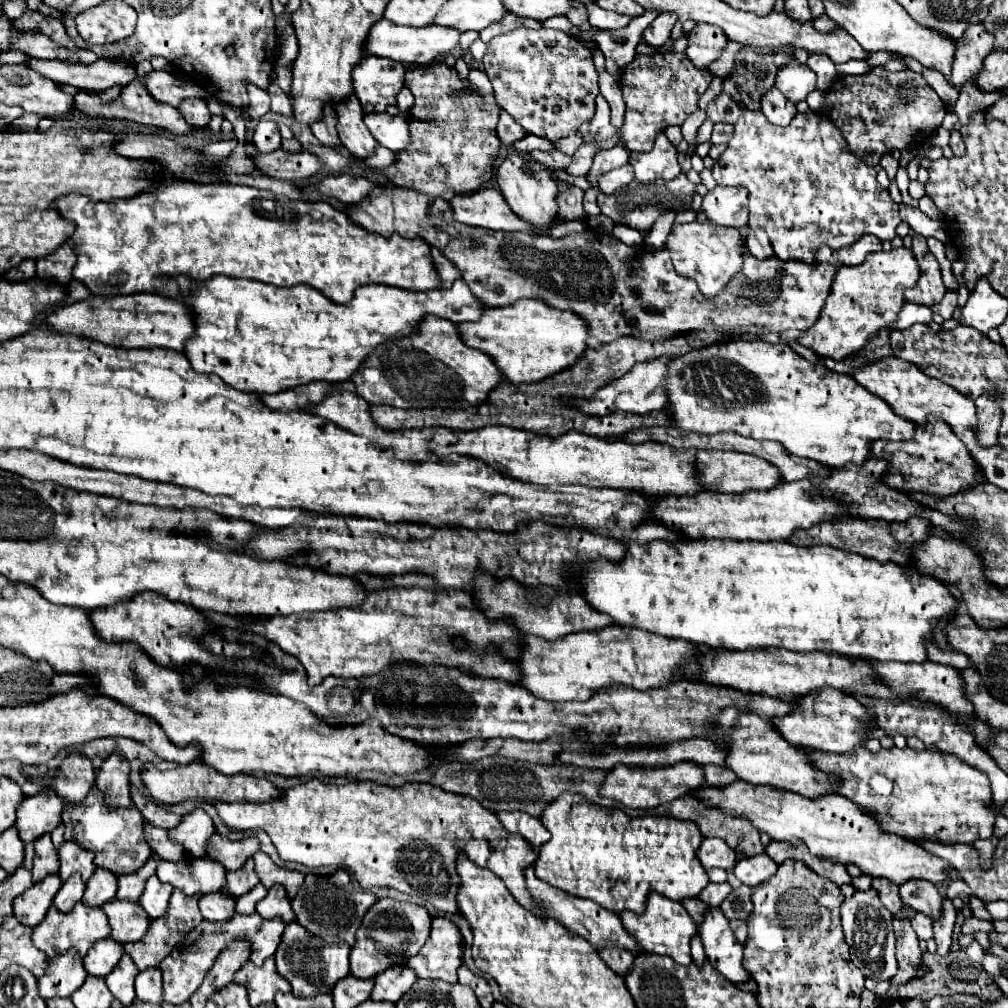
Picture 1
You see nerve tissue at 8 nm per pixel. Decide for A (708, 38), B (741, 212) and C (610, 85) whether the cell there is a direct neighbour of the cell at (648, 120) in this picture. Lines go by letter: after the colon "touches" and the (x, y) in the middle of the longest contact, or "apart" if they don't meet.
A: touches (693, 63)
B: apart
C: touches (624, 102)

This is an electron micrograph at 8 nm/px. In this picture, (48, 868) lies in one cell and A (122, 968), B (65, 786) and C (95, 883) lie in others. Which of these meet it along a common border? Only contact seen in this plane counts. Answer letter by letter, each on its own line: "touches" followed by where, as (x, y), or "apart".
A: apart
B: apart
C: apart

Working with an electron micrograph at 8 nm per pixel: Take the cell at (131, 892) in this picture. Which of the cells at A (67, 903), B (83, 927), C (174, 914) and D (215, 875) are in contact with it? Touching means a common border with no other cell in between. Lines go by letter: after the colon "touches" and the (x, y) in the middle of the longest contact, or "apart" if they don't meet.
A: apart
B: apart
C: apart
D: touches (156, 867)

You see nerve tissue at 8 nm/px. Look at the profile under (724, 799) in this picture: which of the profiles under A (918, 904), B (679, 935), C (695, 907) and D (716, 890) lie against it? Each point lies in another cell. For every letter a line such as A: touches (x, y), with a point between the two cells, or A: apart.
A: touches (919, 879)
B: apart
C: apart
D: apart

